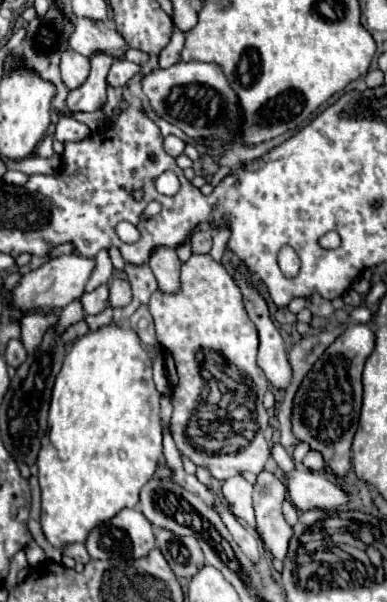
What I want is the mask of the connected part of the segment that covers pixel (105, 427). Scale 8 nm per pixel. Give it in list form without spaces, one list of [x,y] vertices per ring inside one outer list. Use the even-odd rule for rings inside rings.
[[[102,326],[92,334],[86,334],[82,338],[78,338],[72,348],[68,350],[62,370],[56,376],[54,382],[54,390],[52,390],[52,400],[50,400],[50,408],[48,408],[48,430],[42,438],[42,446],[36,458],[38,464],[38,482],[40,482],[40,490],[42,490],[42,514],[40,514],[40,524],[42,524],[42,532],[46,536],[46,540],[54,546],[54,548],[64,548],[66,544],[74,544],[74,542],[84,542],[90,534],[90,530],[94,530],[94,526],[114,518],[114,514],[118,514],[118,510],[122,508],[136,508],[138,506],[138,494],[142,490],[142,486],[154,476],[156,466],[158,466],[158,458],[162,456],[162,430],[160,430],[160,396],[158,390],[152,382],[152,360],[148,356],[148,352],[142,348],[138,336],[134,330],[126,330],[120,326]]]

